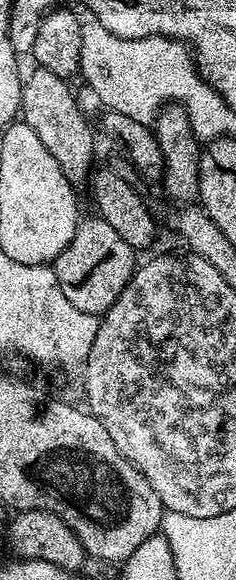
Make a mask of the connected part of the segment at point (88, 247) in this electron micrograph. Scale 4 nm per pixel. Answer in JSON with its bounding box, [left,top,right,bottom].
[52,216,136,316]

